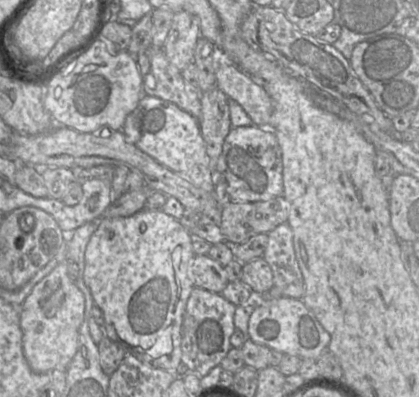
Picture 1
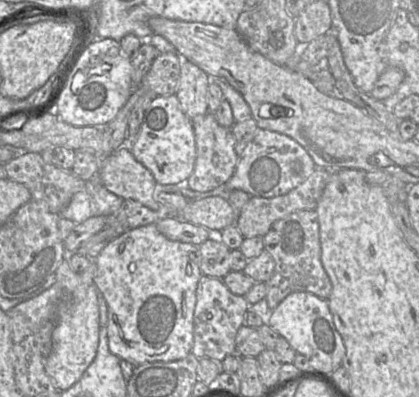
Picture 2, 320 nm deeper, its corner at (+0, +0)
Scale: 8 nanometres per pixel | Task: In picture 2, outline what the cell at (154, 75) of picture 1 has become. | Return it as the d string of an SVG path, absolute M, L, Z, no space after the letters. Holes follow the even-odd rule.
M212 112L191 119L195 134L197 156L194 170L186 186L196 192L208 192L226 183L234 174L239 156L235 151L235 138L231 130L221 126Z

